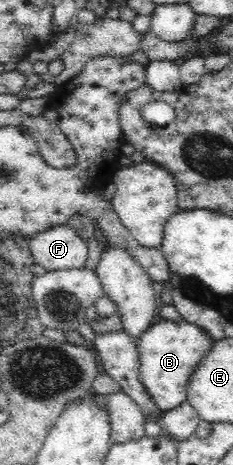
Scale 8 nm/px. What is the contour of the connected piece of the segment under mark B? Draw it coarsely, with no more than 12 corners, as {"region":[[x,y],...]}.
{"region":[[186,319],[139,337],[140,378],[163,413],[186,401],[215,342]]}

